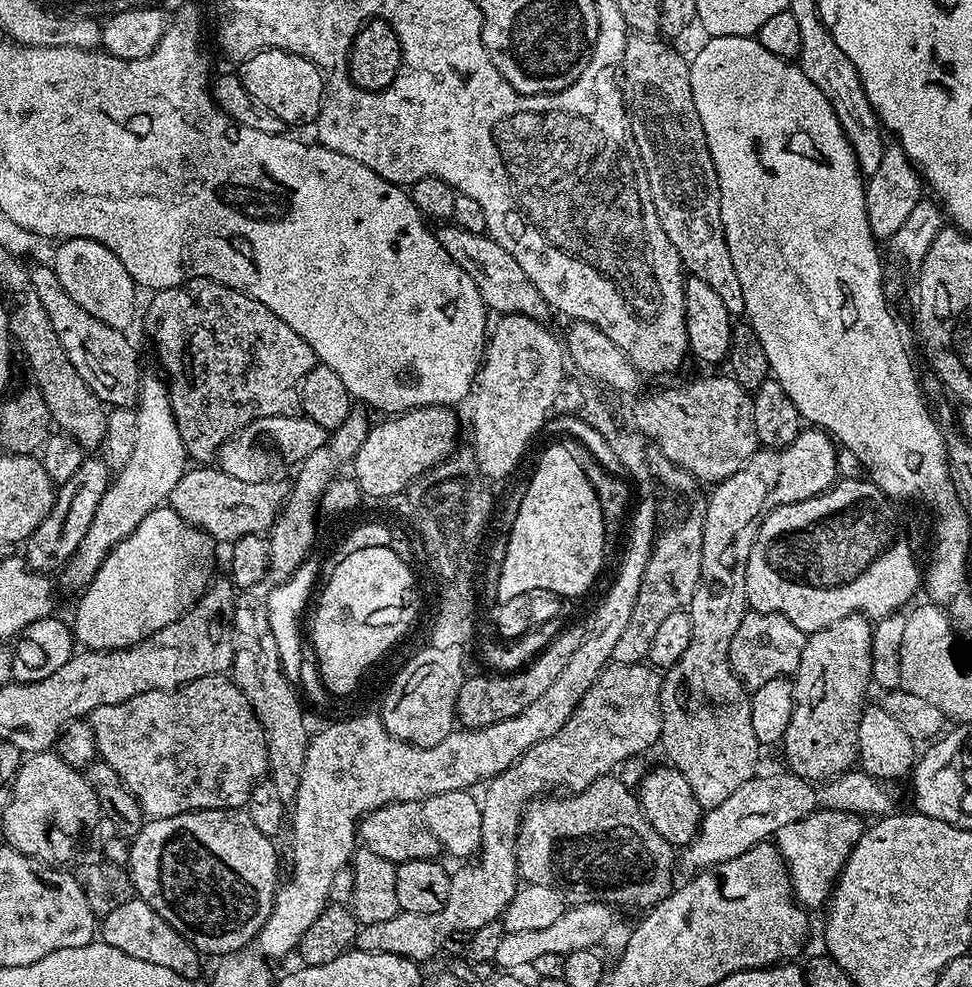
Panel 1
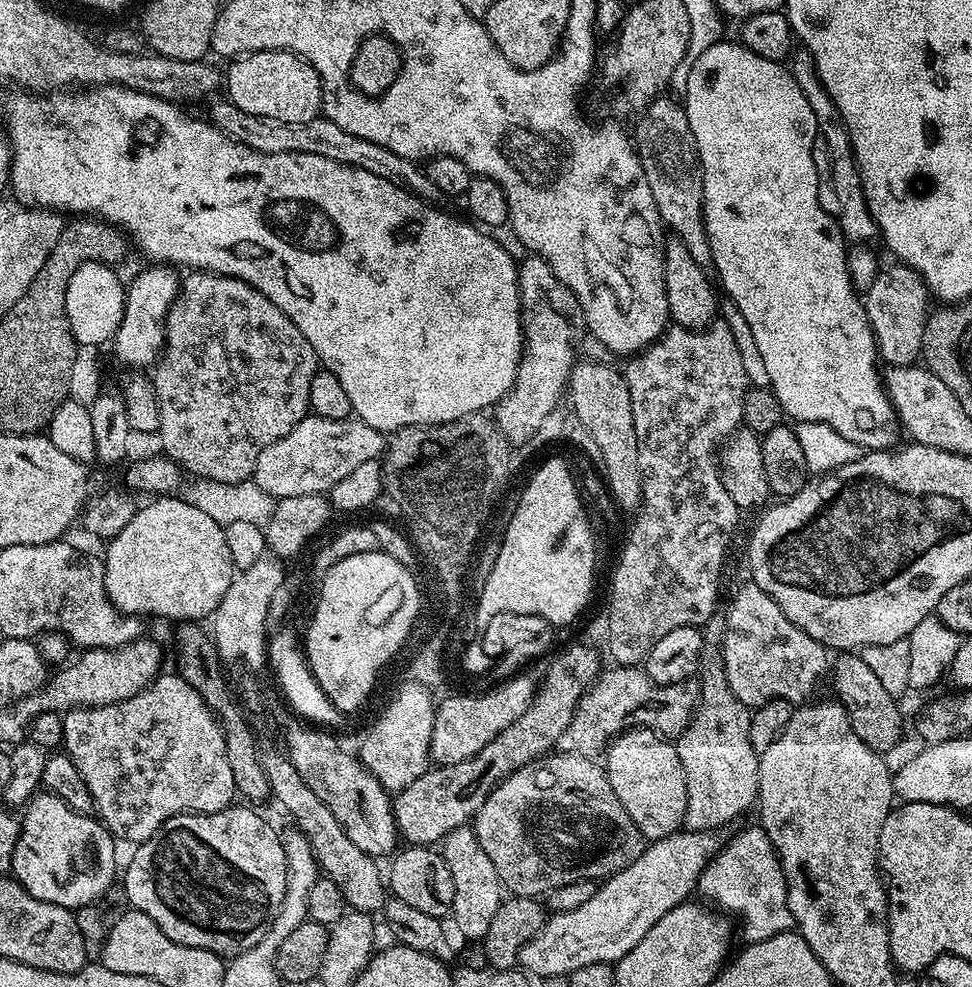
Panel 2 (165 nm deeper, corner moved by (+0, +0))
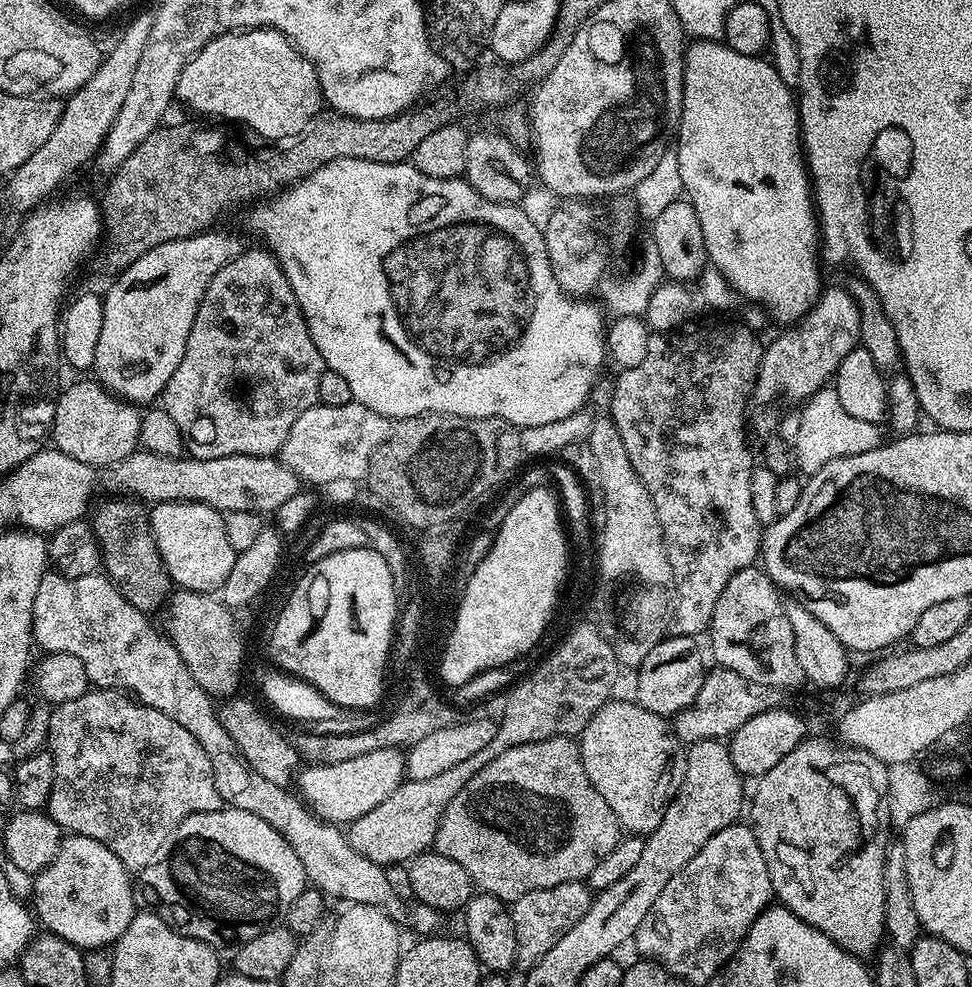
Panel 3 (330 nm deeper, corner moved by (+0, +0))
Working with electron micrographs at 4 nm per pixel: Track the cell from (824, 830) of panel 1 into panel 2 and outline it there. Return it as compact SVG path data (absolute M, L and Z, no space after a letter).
M762 827L744 828L729 844L727 841L702 870L695 891L699 899L713 909L740 919L738 932L744 935L744 944L766 942L766 938L774 938L774 934L793 931L788 887L780 857Z

